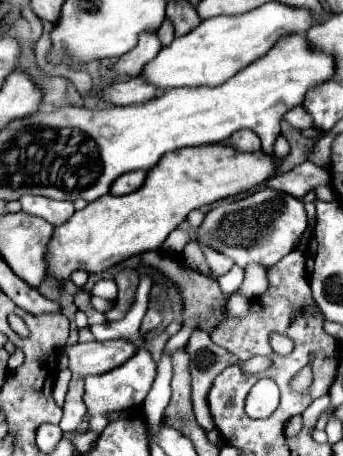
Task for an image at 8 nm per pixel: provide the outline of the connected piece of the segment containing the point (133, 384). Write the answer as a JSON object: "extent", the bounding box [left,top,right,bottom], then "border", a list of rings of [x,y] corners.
{"extent":[82,349,156,435],"border":[[[138,349],[136,355],[130,357],[118,369],[112,369],[112,371],[102,373],[102,375],[86,377],[84,379],[84,395],[82,395],[82,399],[84,399],[88,415],[90,415],[88,431],[94,431],[94,433],[100,435],[104,431],[104,427],[110,423],[108,421],[110,413],[118,413],[118,411],[142,405],[142,401],[148,395],[154,379],[156,379],[156,363],[152,361],[152,357],[150,357],[150,353],[146,349]]]}

